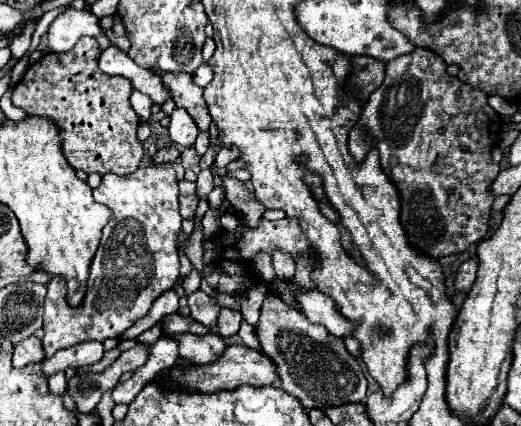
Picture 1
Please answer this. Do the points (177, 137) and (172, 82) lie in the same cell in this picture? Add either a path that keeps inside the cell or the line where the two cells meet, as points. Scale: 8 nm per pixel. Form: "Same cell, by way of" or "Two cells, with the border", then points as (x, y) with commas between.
Two cells, with the border (177, 108), (183, 108), (185, 111), (188, 111), (189, 115), (191, 115), (191, 117), (195, 120), (195, 123), (197, 124), (197, 127), (200, 130)

